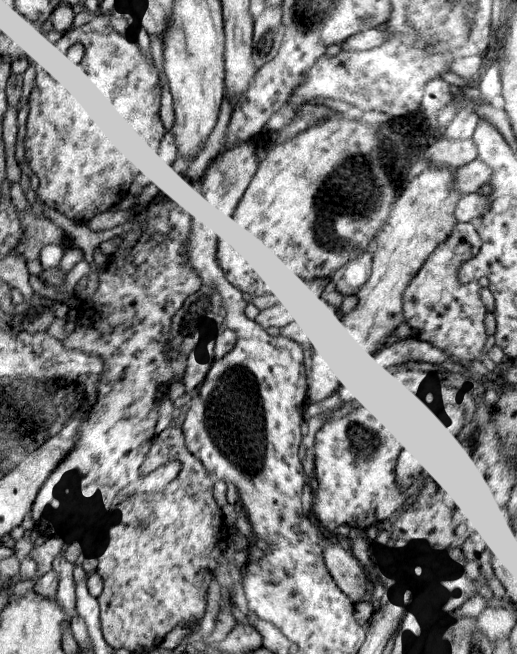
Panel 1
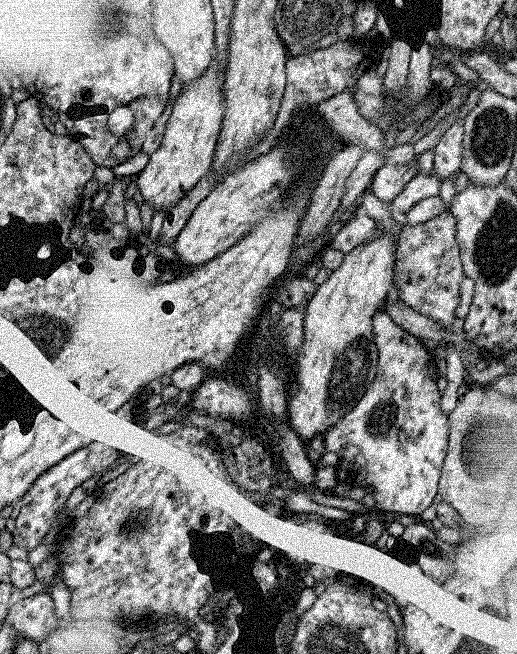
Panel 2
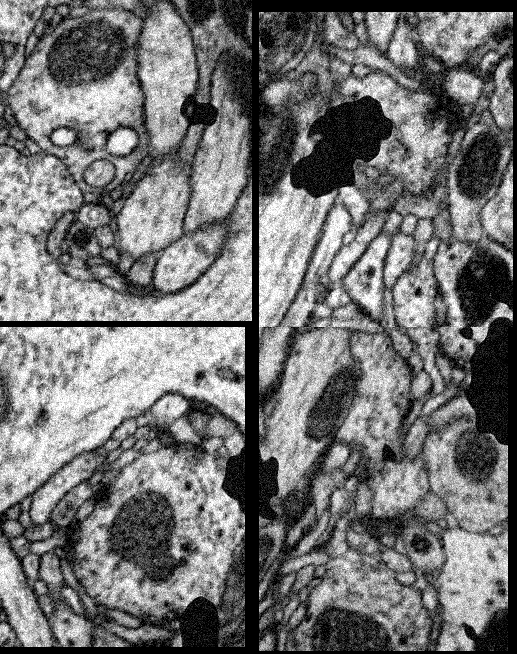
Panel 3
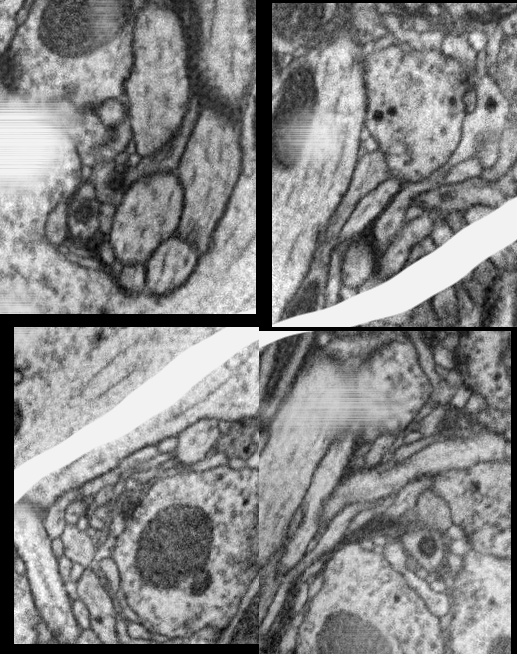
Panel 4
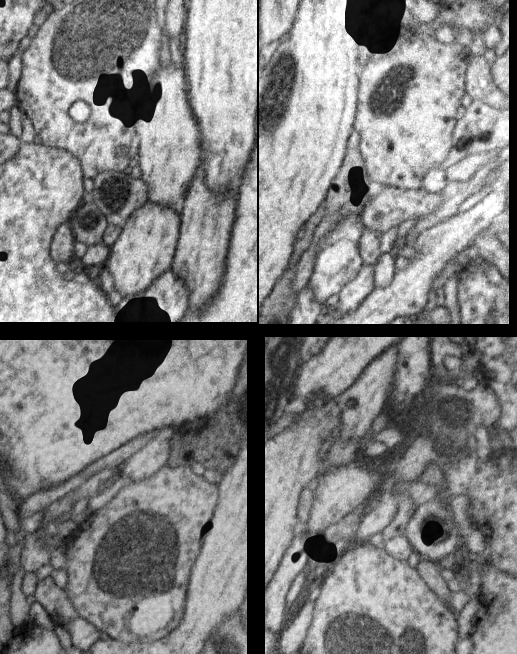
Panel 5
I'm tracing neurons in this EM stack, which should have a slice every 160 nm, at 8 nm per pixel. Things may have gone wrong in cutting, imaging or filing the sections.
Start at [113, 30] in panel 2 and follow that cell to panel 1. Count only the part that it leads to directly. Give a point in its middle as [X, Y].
[84, 138]

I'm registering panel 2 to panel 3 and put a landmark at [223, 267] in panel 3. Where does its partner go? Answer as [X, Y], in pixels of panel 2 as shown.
[230, 246]

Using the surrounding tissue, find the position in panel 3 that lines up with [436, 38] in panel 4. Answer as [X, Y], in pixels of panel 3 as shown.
[429, 59]

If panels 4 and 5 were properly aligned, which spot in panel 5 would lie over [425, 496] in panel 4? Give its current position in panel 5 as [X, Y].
[431, 490]

